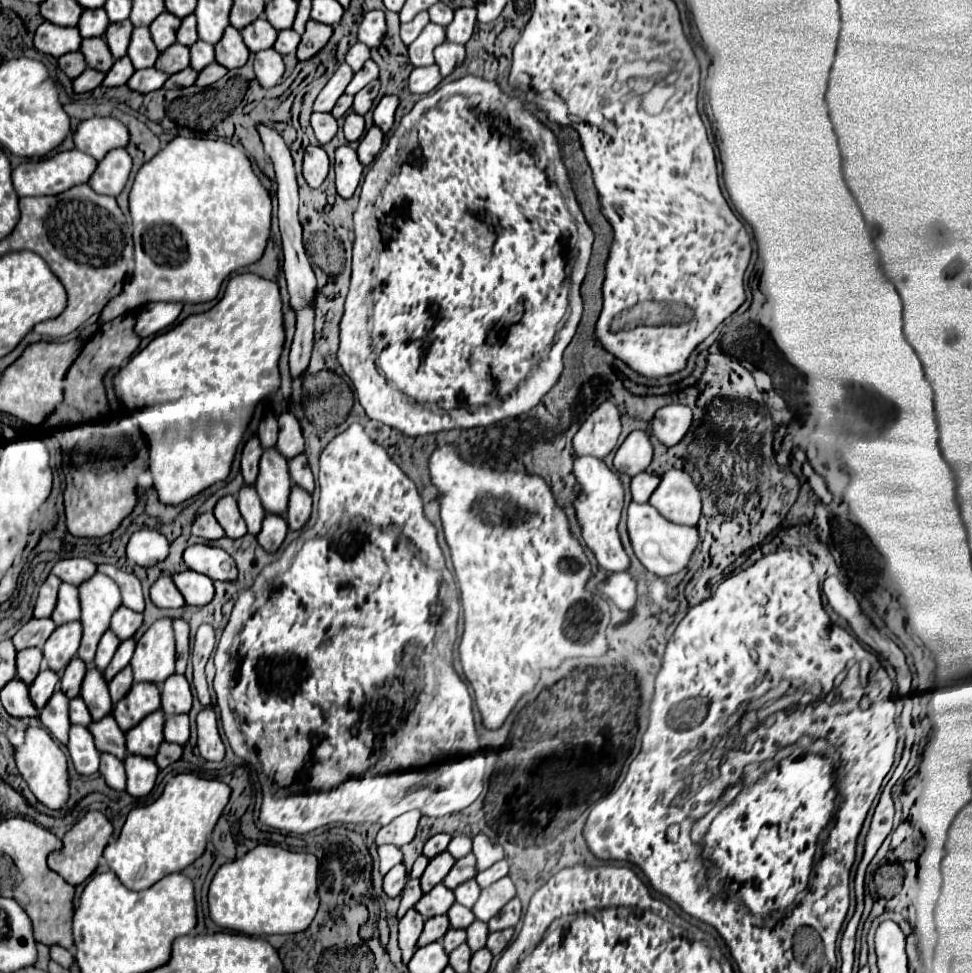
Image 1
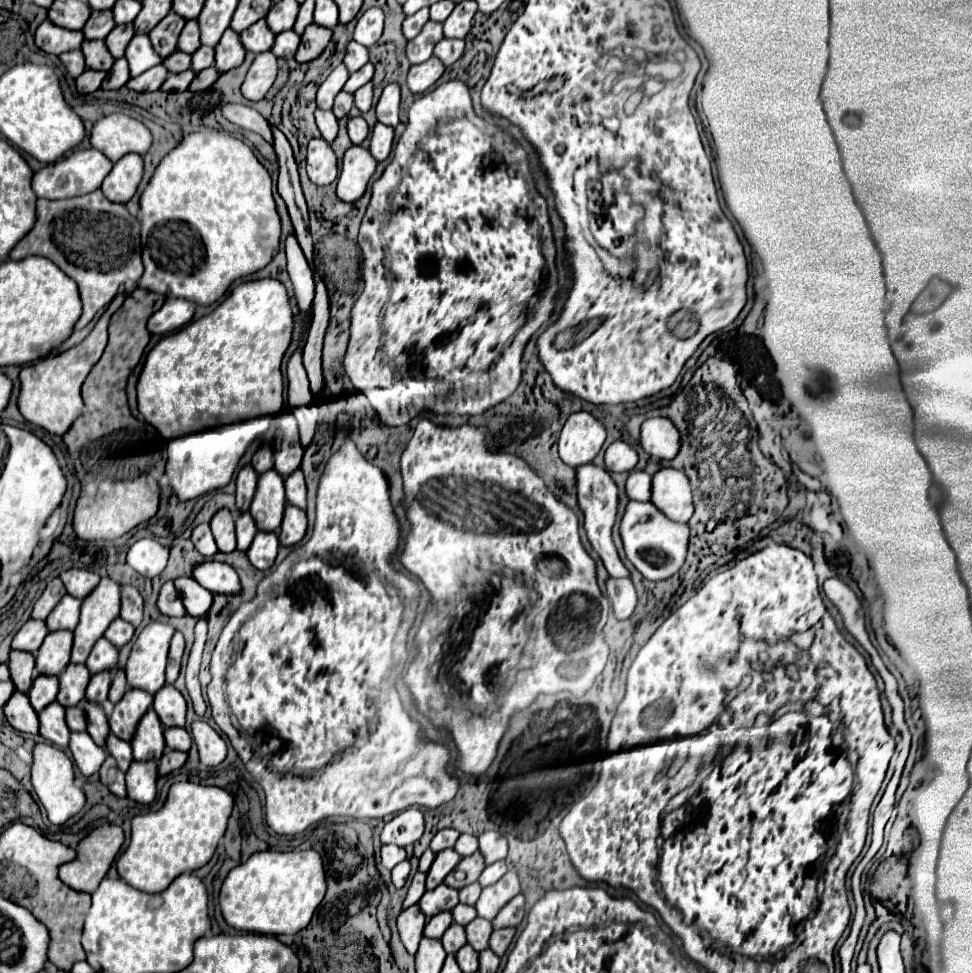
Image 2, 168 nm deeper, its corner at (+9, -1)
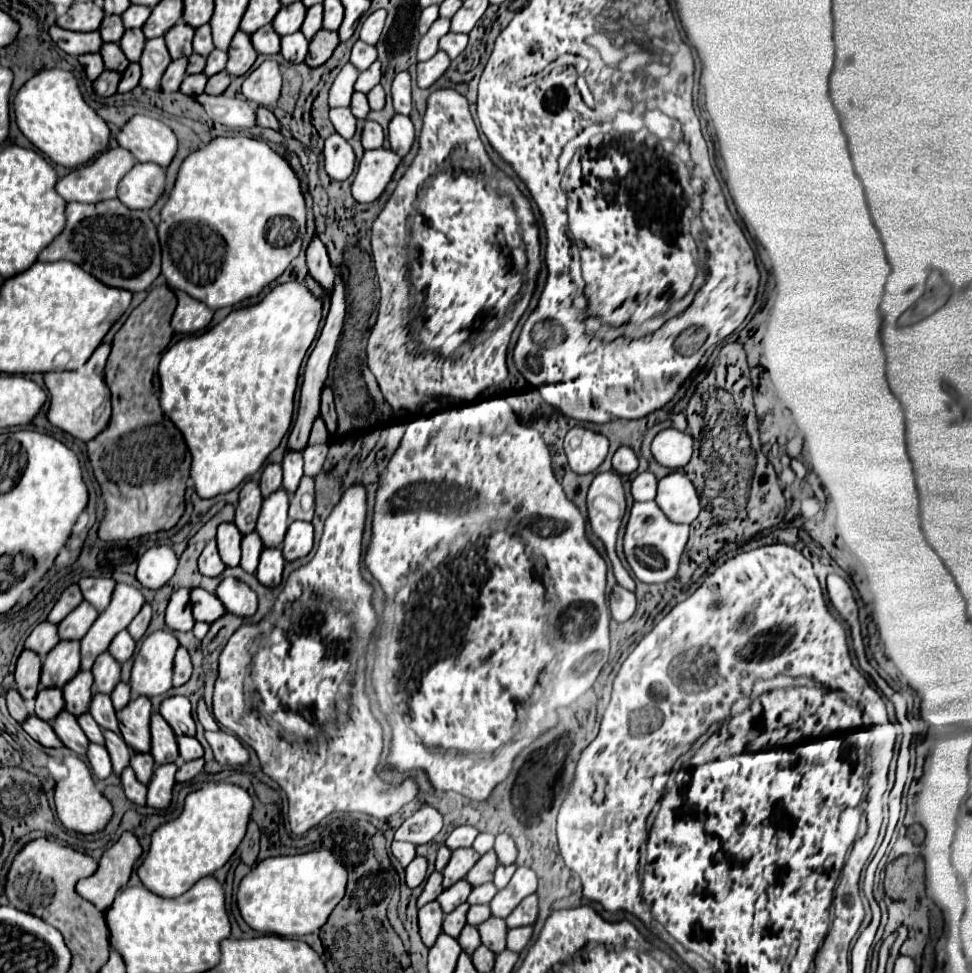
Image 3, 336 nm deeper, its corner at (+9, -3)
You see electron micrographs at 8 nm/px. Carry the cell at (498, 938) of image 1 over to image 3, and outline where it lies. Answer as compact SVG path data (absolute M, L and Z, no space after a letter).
M533 925L531 927L509 929L509 933L507 933L507 949L511 949L511 951L523 951L527 947L531 935L533 935Z

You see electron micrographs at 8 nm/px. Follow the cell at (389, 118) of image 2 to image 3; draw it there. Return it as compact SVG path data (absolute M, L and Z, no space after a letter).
M401 71L393 85L391 85L391 97L393 97L393 107L397 113L409 115L413 105L411 105L411 75L409 71Z

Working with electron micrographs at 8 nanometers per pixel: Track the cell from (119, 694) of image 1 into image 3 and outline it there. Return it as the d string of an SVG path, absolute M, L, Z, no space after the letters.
M119 683L119 685L113 689L113 693L111 693L111 701L113 701L115 711L121 711L121 709L131 701L129 685L127 685L127 683Z

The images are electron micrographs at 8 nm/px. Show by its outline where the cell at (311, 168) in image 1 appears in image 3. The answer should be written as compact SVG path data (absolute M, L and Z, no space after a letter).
M333 133L325 141L325 171L337 179L345 181L355 171L355 151L349 145L347 139L343 139L339 133Z

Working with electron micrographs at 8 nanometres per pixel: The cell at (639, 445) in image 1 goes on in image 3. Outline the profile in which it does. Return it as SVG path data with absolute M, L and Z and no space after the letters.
M619 447L617 453L613 455L613 469L621 475L631 475L635 473L639 467L639 461L637 461L637 455L633 453L631 447Z

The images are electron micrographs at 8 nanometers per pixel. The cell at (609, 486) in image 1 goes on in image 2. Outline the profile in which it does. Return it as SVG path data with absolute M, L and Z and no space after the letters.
M593 463L581 465L575 471L577 471L577 501L579 501L579 509L583 511L583 517L585 517L585 533L589 537L589 543L591 543L593 551L601 557L601 561L603 561L603 565L605 565L605 569L609 571L611 577L629 577L629 571L621 563L621 559L617 555L617 549L611 541L611 529L613 529L613 523L615 523L617 499L619 499L615 481L611 479L607 469L597 467Z

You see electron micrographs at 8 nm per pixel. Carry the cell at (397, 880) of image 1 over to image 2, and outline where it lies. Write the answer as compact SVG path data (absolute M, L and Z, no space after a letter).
M407 859L401 861L401 863L397 863L397 867L391 869L391 881L393 881L393 887L401 889L401 887L405 885L405 879L407 879L409 871L411 871L411 865L409 865Z

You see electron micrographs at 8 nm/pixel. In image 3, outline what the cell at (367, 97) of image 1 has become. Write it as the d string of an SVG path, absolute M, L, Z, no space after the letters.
M383 85L373 87L373 89L367 93L367 97L369 97L369 105L371 105L373 111L381 111L381 109L385 107L385 91L383 91Z

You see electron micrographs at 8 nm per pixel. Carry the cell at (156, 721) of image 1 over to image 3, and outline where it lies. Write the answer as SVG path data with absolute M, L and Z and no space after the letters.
M153 713L151 717L151 755L159 765L163 763L173 763L179 753L177 753L177 737L169 723L159 715Z

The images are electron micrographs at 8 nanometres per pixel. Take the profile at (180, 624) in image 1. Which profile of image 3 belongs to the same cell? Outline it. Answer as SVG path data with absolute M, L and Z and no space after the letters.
M179 647L177 649L177 655L175 655L175 669L173 669L173 687L181 687L183 683L189 681L191 677L191 657L189 657L189 651L185 647Z

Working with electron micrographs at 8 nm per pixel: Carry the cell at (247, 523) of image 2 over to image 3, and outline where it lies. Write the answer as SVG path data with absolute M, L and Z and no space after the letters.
M249 533L243 537L243 543L241 543L241 549L243 549L243 555L241 555L241 567L255 575L257 571L257 561L259 561L259 555L261 555L261 549L263 549L263 543L261 543L261 537L257 533Z

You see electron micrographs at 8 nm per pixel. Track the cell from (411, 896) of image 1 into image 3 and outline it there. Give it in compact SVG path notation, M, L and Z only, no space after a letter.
M435 871L435 873L429 875L429 879L427 879L427 883L425 883L425 889L423 889L421 897L417 899L417 907L423 907L423 905L427 905L429 901L435 901L435 897L439 897L439 895L443 893L441 881L443 881L443 873L437 873L437 871Z

